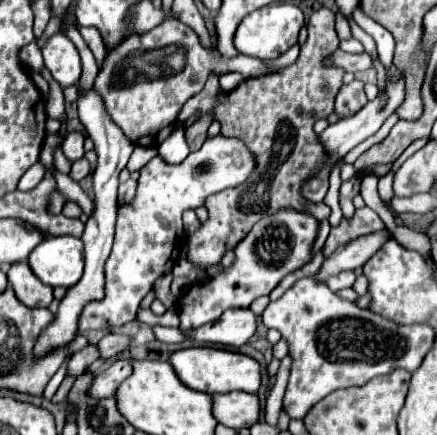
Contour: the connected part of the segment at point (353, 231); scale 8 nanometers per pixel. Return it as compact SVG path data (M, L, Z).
M364 206L364 208L356 210L356 214L354 214L354 218L352 218L350 222L342 220L340 226L336 226L336 228L330 230L330 236L328 236L326 246L324 246L324 256L326 256L326 254L332 254L340 244L346 244L346 242L356 240L356 238L366 236L366 234L380 232L380 230L384 230L384 228L386 228L386 226L384 226L384 222L380 220L380 216L378 216L372 208Z

